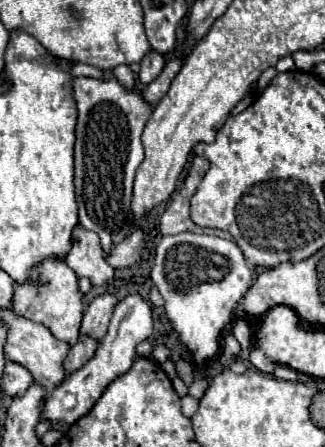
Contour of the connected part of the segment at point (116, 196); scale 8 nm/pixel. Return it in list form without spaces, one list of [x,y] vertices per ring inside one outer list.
[[[110,71],[106,73],[106,81],[100,79],[90,79],[90,77],[76,77],[72,87],[74,87],[74,97],[78,103],[78,125],[76,125],[76,147],[74,147],[74,167],[76,167],[76,199],[78,199],[78,219],[82,227],[88,227],[90,231],[96,231],[100,235],[102,247],[104,247],[104,257],[106,261],[118,269],[118,267],[128,267],[140,261],[140,251],[142,251],[142,229],[132,229],[132,209],[130,209],[130,199],[132,199],[132,181],[136,175],[136,169],[140,167],[144,159],[144,147],[140,141],[140,135],[144,131],[146,121],[152,115],[152,107],[144,103],[142,95],[136,91],[126,91]]]

